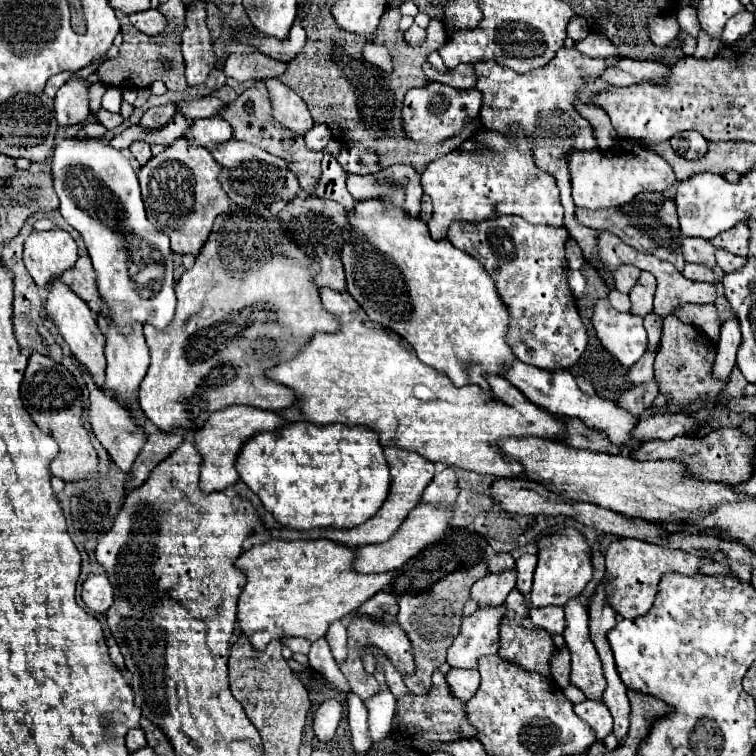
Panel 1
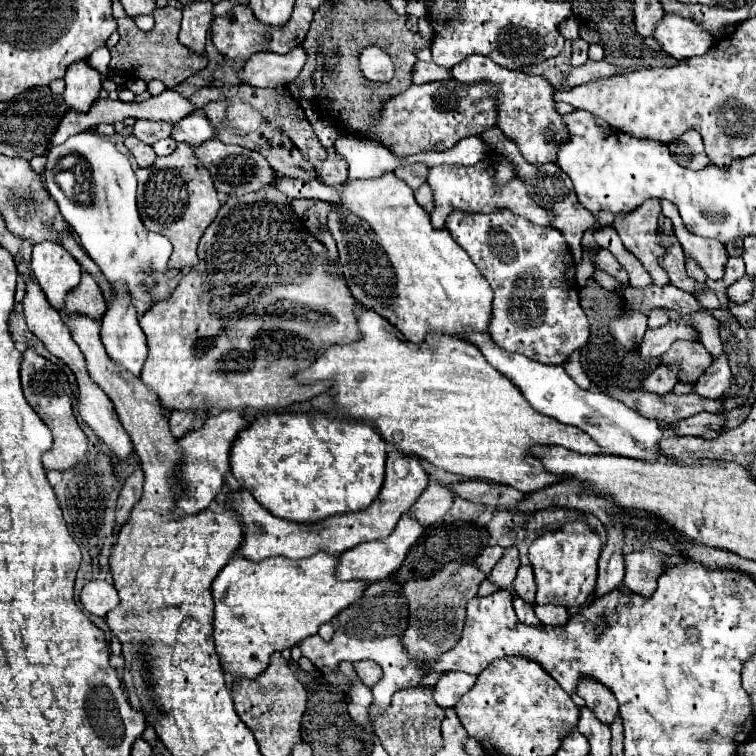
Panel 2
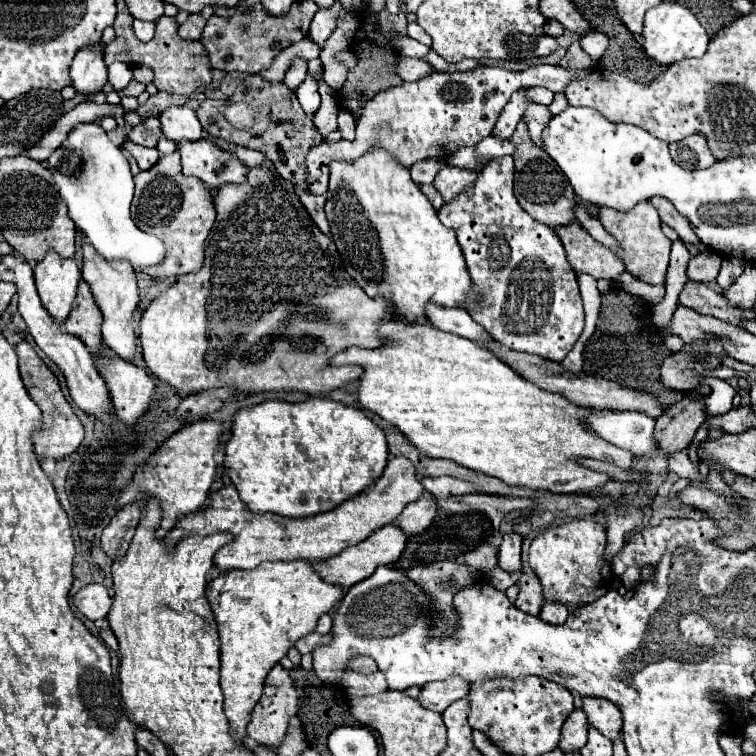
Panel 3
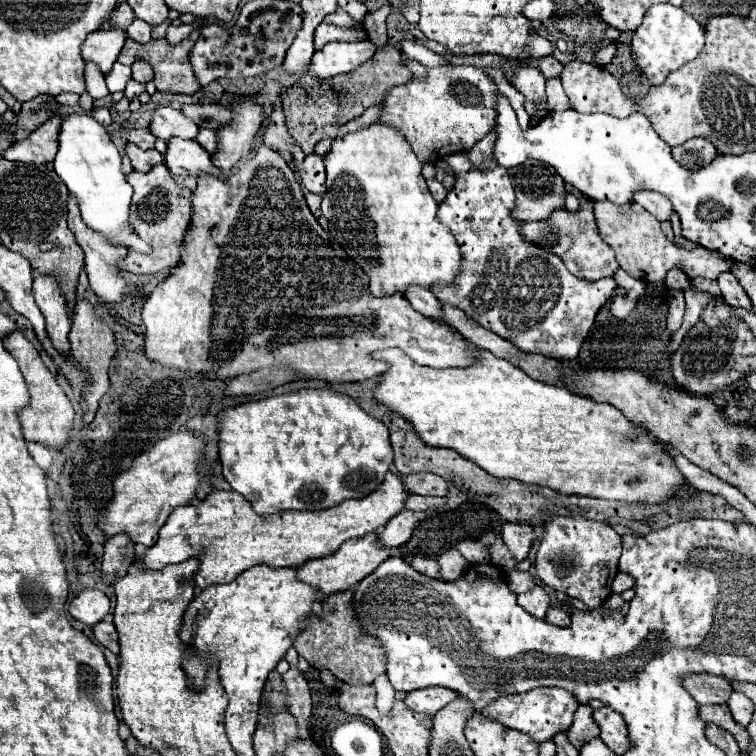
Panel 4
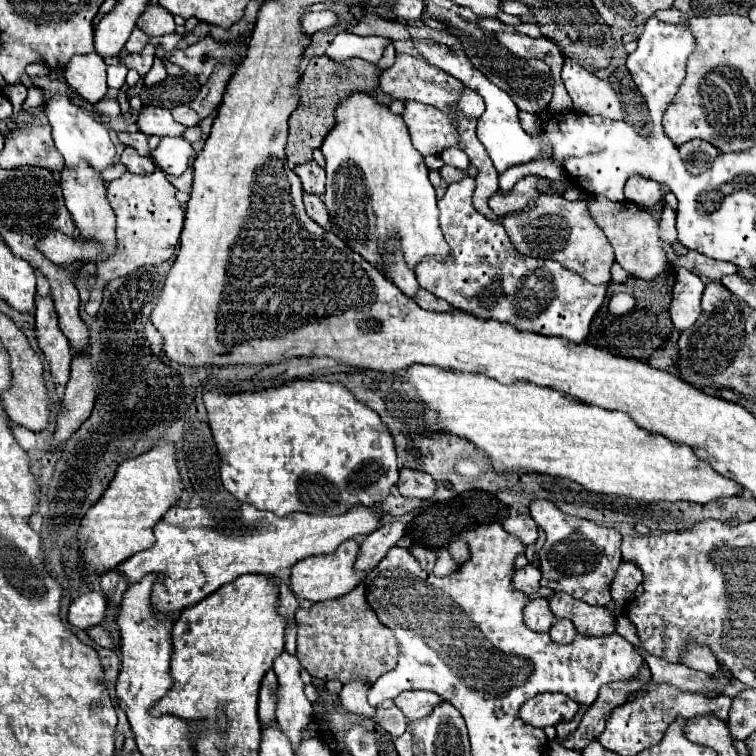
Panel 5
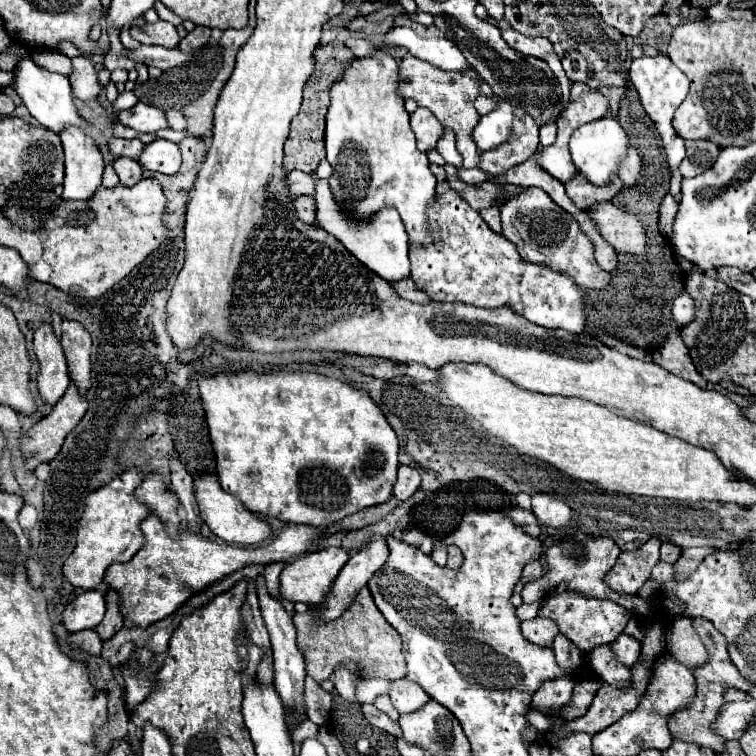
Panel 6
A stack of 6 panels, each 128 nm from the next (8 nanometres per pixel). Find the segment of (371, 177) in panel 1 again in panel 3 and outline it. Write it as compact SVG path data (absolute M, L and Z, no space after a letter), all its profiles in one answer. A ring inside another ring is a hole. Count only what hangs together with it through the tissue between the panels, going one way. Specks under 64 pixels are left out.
M426 158L426 160L418 160L416 164L410 166L410 176L416 184L432 184L434 176L438 174L440 168L446 166L446 160L440 158Z

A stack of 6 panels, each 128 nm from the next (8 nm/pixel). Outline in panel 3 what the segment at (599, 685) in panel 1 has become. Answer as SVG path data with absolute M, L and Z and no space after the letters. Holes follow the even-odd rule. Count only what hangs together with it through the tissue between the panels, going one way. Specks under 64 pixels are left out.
M586 696L586 698L582 698L582 702L584 702L582 710L586 712L588 722L592 726L596 726L610 740L616 740L616 736L620 736L620 728L622 728L622 716L620 716L620 710L616 708L616 704L612 704L606 698L596 698L596 696Z

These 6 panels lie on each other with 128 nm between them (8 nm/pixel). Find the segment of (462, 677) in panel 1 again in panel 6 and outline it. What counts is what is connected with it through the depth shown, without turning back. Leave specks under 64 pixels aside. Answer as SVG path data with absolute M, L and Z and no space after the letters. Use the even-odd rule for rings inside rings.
M402 678L402 680L392 682L390 700L400 714L412 714L420 710L430 700L430 696L418 684L412 684Z

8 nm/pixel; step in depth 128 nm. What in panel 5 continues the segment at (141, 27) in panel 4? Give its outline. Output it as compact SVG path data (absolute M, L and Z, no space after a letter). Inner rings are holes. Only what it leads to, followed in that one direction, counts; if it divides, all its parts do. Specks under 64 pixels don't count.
M134 28L124 48L126 48L128 52L142 52L142 48L148 44L148 40L150 40L148 34L144 34L140 28Z

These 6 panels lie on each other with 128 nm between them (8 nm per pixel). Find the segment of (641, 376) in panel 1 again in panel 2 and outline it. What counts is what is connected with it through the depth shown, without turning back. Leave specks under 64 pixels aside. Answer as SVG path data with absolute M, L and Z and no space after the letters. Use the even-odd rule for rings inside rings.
M668 322L666 326L662 328L656 328L656 330L646 330L646 336L644 336L644 342L640 344L640 356L644 360L650 360L650 358L658 358L662 356L674 340L698 340L698 332L684 324L684 322Z

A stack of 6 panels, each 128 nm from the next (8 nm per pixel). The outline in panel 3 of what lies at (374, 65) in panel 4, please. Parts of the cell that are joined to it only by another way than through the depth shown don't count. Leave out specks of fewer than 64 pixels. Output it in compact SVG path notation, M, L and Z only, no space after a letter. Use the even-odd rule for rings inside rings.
M400 56L396 72L400 72L400 76L402 76L404 82L414 82L414 80L420 80L420 78L432 74L434 68L426 60Z

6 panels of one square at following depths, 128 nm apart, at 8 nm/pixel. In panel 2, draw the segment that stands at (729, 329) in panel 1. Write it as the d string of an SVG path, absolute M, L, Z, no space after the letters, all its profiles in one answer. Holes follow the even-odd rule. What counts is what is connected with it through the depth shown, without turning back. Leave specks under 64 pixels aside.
M722 354L712 362L712 366L704 372L704 376L700 376L694 390L704 398L722 398L728 394L730 386L732 386L732 372L728 366L728 356Z

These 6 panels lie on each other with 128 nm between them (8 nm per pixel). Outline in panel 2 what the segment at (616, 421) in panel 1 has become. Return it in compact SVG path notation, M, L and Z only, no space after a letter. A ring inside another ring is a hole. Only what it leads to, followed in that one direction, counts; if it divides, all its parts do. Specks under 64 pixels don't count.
M472 336L472 344L480 348L484 358L502 372L512 384L520 388L524 398L532 404L534 410L540 414L546 414L550 418L556 418L558 422L570 424L586 432L604 452L608 454L620 454L626 458L638 458L638 460L664 460L666 456L660 456L660 450L656 450L658 440L664 436L656 420L640 416L636 410L628 408L620 400L600 392L600 390L584 390L580 388L562 366L546 366L538 364L536 360L528 360L522 354L510 354L496 346L490 336Z

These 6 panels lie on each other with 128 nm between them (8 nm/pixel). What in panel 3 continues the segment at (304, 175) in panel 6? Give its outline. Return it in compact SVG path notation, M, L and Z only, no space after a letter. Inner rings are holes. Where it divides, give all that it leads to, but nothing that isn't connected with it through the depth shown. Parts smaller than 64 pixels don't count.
M540 64L524 72L510 72L504 68L478 68L476 72L432 72L418 82L404 82L400 86L388 88L374 96L372 102L364 106L360 122L356 122L356 140L322 142L314 146L306 156L308 166L308 188L312 194L326 194L330 178L330 162L352 162L366 152L386 150L400 164L412 166L416 160L424 158L448 158L464 146L472 146L484 136L492 134L502 108L508 104L512 92L544 86L552 92L564 92L564 88L578 78L586 78L592 68L572 70L560 66Z

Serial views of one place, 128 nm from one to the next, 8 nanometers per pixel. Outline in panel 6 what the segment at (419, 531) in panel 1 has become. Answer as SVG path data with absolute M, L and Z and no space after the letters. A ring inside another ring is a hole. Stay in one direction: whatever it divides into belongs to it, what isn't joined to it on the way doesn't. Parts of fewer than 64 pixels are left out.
M324 546L316 552L296 558L294 562L286 564L280 574L280 594L290 602L304 602L308 606L322 604L326 600L336 576L340 574L342 566L348 562L348 558L350 558L350 552L344 548L338 548L338 546Z

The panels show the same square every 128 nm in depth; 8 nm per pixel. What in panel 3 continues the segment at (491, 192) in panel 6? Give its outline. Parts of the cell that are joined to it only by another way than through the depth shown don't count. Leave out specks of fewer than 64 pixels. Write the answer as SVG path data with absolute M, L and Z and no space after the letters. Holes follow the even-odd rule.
M524 122L518 124L516 132L512 134L512 144L516 146L514 152L514 162L516 162L516 182L514 182L514 194L520 202L520 206L538 222L546 224L546 226L568 226L572 222L576 222L576 214L574 214L574 190L568 182L568 178L556 176L556 174L542 174L540 178L540 166L558 166L546 152L542 152L540 148L536 148L528 136L528 128L524 128Z

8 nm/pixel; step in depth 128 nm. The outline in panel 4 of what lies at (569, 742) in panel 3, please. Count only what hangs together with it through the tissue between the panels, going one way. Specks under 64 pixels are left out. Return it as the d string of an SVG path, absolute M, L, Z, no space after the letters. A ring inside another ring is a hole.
M584 704L578 706L578 710L574 714L574 722L568 728L568 732L566 732L568 740L572 742L572 746L576 750L580 750L586 742L590 742L592 738L596 738L598 732L600 730L598 730L596 722L592 720L592 708L590 706L584 706Z

